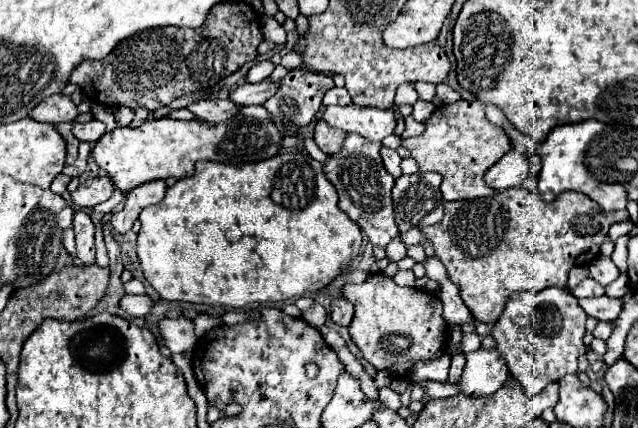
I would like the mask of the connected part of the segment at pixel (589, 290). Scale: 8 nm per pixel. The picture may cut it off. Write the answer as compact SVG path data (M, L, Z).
M585 278L581 280L573 290L569 290L575 298L589 298L589 296L603 296L605 290L603 286L599 286L593 278Z

